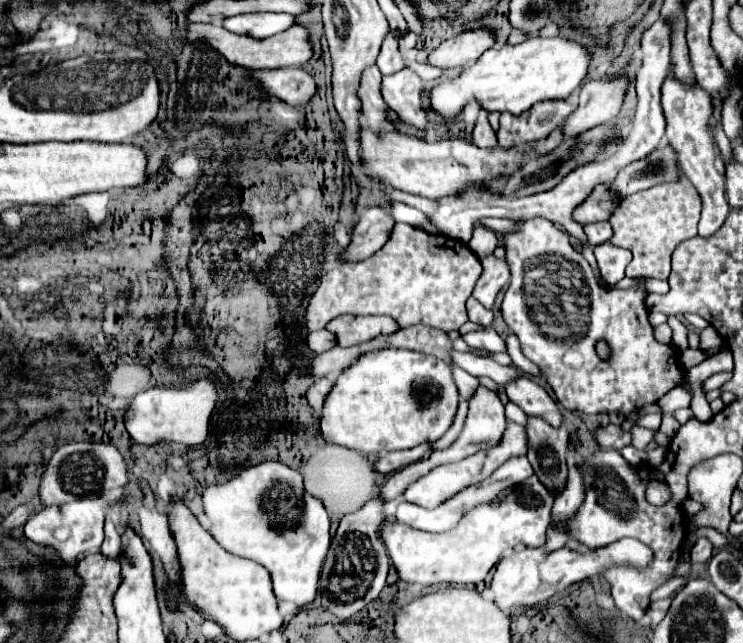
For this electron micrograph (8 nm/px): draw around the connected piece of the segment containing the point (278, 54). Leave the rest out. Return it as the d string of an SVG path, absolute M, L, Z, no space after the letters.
M187 23L189 41L207 41L215 47L229 63L237 63L249 69L283 69L283 67L301 67L309 63L313 57L313 43L309 39L309 31L303 25L295 25L285 33L277 33L265 39L255 39L249 35L237 35L227 31L221 25L207 25L207 23Z

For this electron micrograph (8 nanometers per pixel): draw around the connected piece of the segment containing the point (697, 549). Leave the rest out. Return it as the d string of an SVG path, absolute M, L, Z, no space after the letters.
M699 537L691 549L691 563L705 563L713 553L713 545L707 537Z

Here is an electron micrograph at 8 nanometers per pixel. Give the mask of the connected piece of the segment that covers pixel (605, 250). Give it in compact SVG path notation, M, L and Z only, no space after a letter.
M601 243L595 247L595 257L601 269L601 275L607 283L615 285L625 277L625 267L631 261L631 253L623 247Z

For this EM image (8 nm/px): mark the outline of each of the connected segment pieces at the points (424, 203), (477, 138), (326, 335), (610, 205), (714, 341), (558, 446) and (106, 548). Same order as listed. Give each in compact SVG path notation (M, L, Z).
M389 191L389 195L393 199L397 199L397 201L403 201L407 205L411 205L411 207L421 209L425 215L433 215L437 211L437 207L439 207L435 201L429 201L429 199L423 199L423 197L415 197L415 195L407 195L407 193L401 193L401 191Z
M481 109L481 111L479 111L479 119L477 119L475 129L473 129L473 141L475 141L475 145L483 145L483 147L497 145L495 131L491 129L487 115L489 115L489 113L487 113L485 109Z
M327 329L313 331L313 333L309 333L309 337L307 337L307 347L309 347L311 351L315 351L315 353L323 353L323 351L335 347L335 345L337 345L337 337L335 337L335 333L331 333L331 331L327 331Z
M597 185L589 197L573 211L573 219L579 225L595 223L595 221L607 221L609 213L617 207L617 197L609 189L609 185Z
M707 327L701 331L701 349L709 349L709 347L717 349L721 345L723 345L723 339L719 337L719 333L713 327Z
M529 417L527 433L529 433L527 459L539 481L549 489L549 493L559 497L567 481L565 457L569 433L565 425L561 429L553 429L551 425L545 425L545 421L541 421L539 417Z
M105 521L105 541L103 541L103 547L101 547L101 553L105 557L111 557L111 559L117 559L123 549L121 549L121 537L113 525L113 521Z

